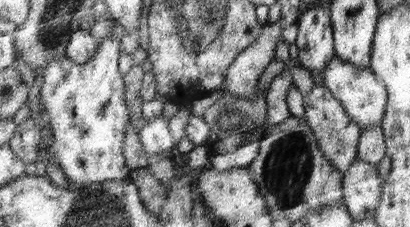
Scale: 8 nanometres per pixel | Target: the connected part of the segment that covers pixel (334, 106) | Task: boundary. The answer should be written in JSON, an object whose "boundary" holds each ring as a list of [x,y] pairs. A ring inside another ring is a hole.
{"boundary":[[[315,85],[303,98],[305,119],[307,124],[314,130],[316,139],[319,139],[319,148],[324,152],[326,159],[342,174],[351,169],[357,160],[359,151],[359,139],[363,130],[360,125],[352,121],[343,103],[336,99],[335,95],[323,85]]]}

